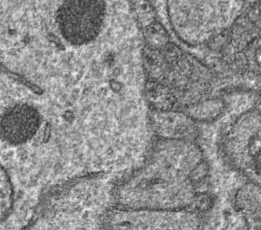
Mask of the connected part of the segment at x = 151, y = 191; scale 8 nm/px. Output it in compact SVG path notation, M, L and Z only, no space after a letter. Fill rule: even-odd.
M156 138L151 156L145 166L117 187L115 192L117 205L129 210L186 208L196 196L190 173L202 161L202 152L195 141Z

